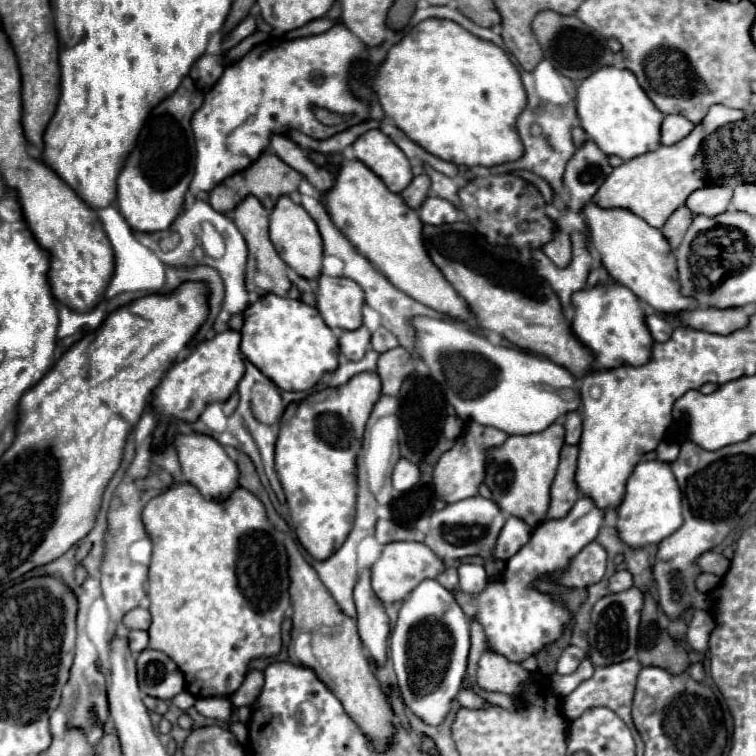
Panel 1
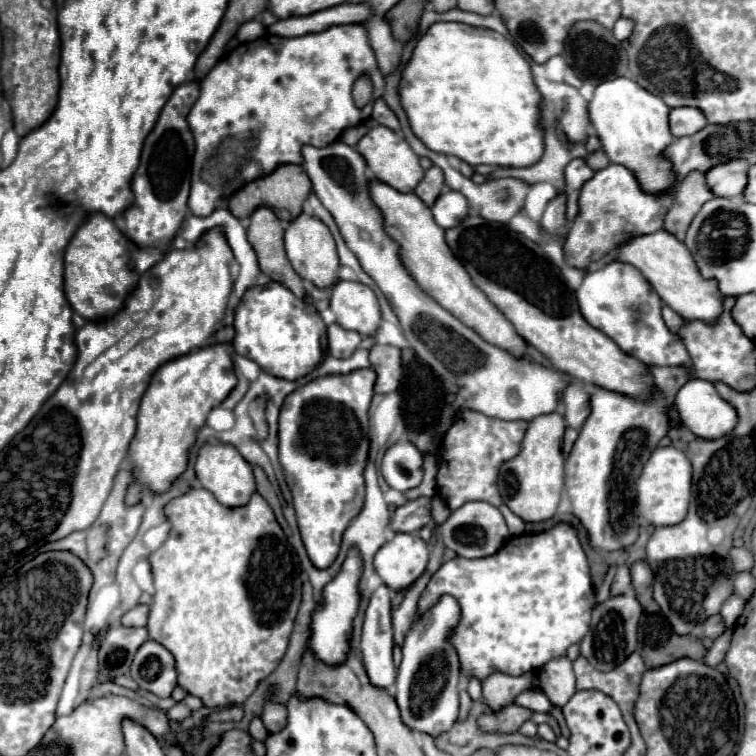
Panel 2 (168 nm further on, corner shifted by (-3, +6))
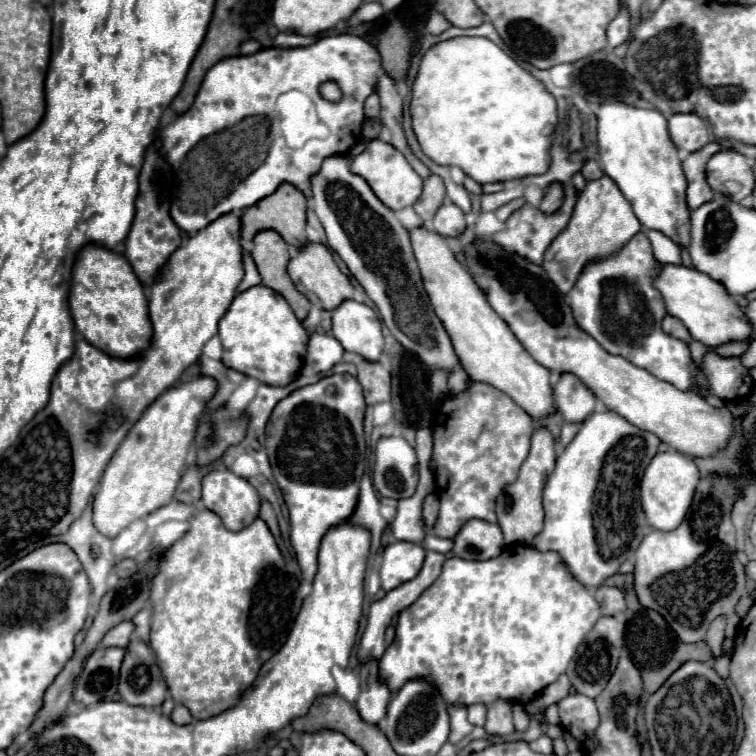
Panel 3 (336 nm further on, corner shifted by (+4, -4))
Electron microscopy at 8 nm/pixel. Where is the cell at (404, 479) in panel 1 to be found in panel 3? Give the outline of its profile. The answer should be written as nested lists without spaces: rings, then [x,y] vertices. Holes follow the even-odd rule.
[[[384,437],[376,445],[372,483],[382,497],[410,497],[418,483],[416,453],[404,437]]]

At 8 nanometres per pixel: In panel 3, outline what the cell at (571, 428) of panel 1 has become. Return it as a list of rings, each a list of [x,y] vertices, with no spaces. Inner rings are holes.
[[[560,375],[560,381],[554,385],[554,403],[566,423],[582,423],[596,409],[596,397],[574,375]]]

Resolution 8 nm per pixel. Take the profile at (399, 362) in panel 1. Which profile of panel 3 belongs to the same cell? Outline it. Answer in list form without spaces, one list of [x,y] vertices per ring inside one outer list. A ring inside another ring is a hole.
[[[362,361],[358,365],[358,383],[364,389],[368,405],[390,401],[390,369],[382,361]]]

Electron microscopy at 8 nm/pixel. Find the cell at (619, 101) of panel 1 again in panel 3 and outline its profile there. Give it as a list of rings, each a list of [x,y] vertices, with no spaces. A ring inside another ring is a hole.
[[[624,101],[598,105],[598,161],[616,181],[640,223],[668,235],[678,245],[688,245],[690,211],[684,207],[684,173],[678,151],[668,137],[666,117],[656,109],[634,107]]]

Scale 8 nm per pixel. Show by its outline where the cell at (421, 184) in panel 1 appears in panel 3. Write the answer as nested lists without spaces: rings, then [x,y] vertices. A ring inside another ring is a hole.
[[[430,175],[428,179],[424,179],[424,191],[422,191],[420,199],[412,207],[420,215],[424,225],[430,225],[434,213],[444,203],[444,199],[446,199],[446,195],[444,195],[442,179],[438,175]]]

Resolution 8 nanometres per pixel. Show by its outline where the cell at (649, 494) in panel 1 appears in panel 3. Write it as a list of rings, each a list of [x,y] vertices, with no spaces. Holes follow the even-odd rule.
[[[680,451],[658,453],[646,467],[640,481],[640,501],[642,501],[642,509],[646,513],[648,525],[658,531],[676,529],[682,523],[692,503],[692,495],[694,495],[698,479],[700,479],[698,467],[692,463],[692,459],[688,459]]]

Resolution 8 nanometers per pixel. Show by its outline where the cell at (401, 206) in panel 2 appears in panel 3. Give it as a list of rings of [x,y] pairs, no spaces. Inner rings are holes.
[[[418,225],[408,233],[410,233],[414,257],[420,267],[424,289],[430,297],[436,315],[444,323],[454,343],[454,349],[464,365],[464,371],[468,371],[470,379],[488,383],[504,391],[532,419],[540,419],[552,413],[554,399],[550,387],[550,371],[546,367],[540,367],[540,363],[536,363],[528,355],[528,351],[512,335],[504,319],[500,319],[500,315],[492,311],[492,307],[484,299],[484,293],[476,287],[476,283],[472,283],[472,277],[464,269],[464,265],[454,257],[446,241],[436,231],[426,229],[424,225]]]

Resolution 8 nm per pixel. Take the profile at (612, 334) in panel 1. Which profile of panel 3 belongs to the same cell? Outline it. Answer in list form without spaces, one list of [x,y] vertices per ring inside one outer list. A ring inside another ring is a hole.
[[[640,233],[620,255],[584,267],[580,279],[568,293],[568,305],[580,329],[594,337],[608,353],[628,359],[680,391],[690,391],[690,349],[684,341],[666,335],[660,327],[666,309],[662,295],[652,285],[656,271],[658,261],[652,255],[650,241]]]

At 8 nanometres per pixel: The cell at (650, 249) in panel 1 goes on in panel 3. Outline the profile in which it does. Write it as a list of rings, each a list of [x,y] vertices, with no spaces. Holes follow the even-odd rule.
[[[660,263],[658,275],[654,277],[654,287],[664,297],[666,313],[680,319],[690,331],[692,339],[704,343],[706,347],[718,347],[722,343],[728,343],[728,339],[746,339],[752,331],[748,327],[748,321],[744,319],[744,311],[736,305],[734,297],[724,291],[724,285],[716,283],[696,269]]]

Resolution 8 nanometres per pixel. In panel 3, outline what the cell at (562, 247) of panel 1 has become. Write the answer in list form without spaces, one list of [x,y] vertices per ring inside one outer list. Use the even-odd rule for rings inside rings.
[[[552,183],[552,187],[548,187],[548,191],[546,191],[546,195],[544,195],[544,199],[542,199],[538,209],[542,213],[546,213],[546,215],[552,215],[552,213],[556,213],[560,209],[562,201],[564,201],[562,185],[560,183]]]

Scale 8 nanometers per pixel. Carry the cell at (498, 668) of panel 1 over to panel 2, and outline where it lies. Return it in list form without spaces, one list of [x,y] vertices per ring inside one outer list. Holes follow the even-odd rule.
[[[493,673],[483,681],[483,699],[491,711],[499,711],[515,703],[515,697],[527,689],[537,685],[537,677],[533,673],[525,673],[519,677],[511,677],[505,673]]]

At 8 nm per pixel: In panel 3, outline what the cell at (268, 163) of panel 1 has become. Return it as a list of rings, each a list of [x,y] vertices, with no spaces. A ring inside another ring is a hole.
[[[282,183],[272,195],[260,199],[258,203],[254,203],[252,207],[248,207],[242,217],[240,217],[240,237],[244,241],[250,241],[258,231],[262,229],[274,229],[282,235],[282,239],[288,245],[294,247],[302,247],[306,243],[306,233],[304,233],[304,225],[306,225],[306,197],[300,189],[296,189],[290,183]]]

